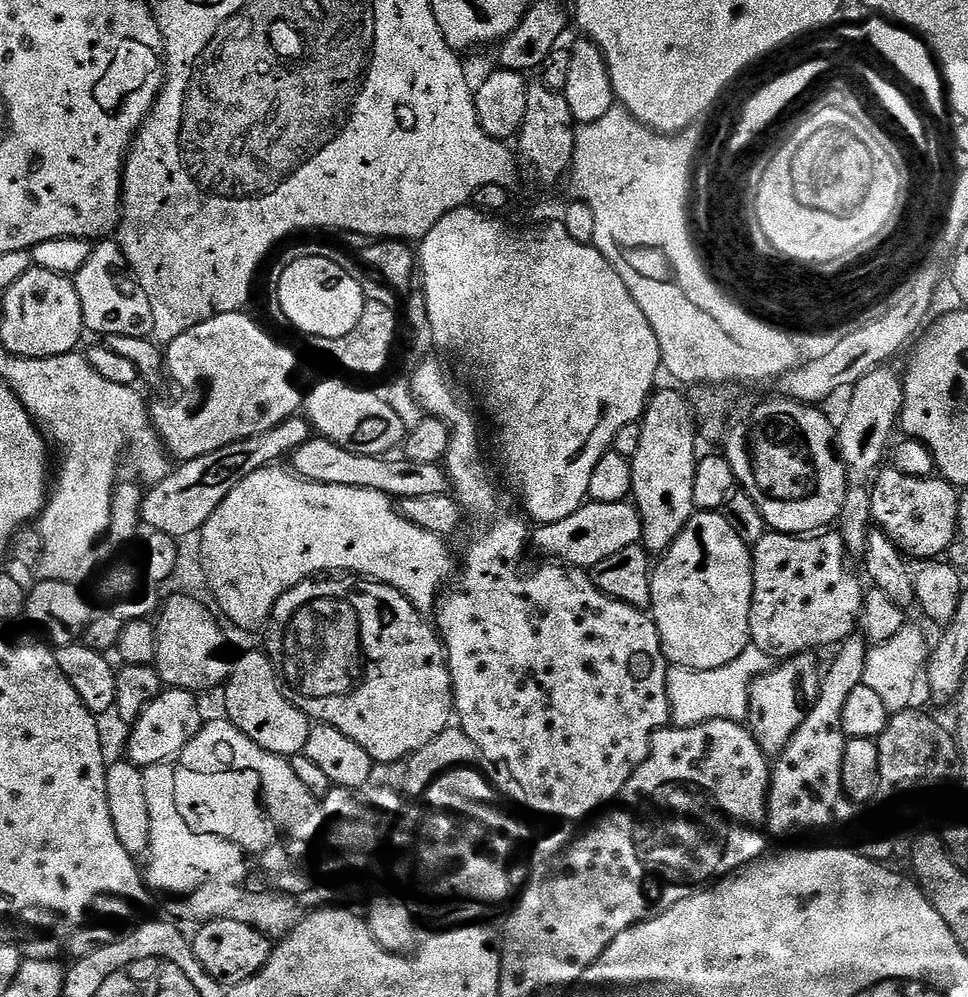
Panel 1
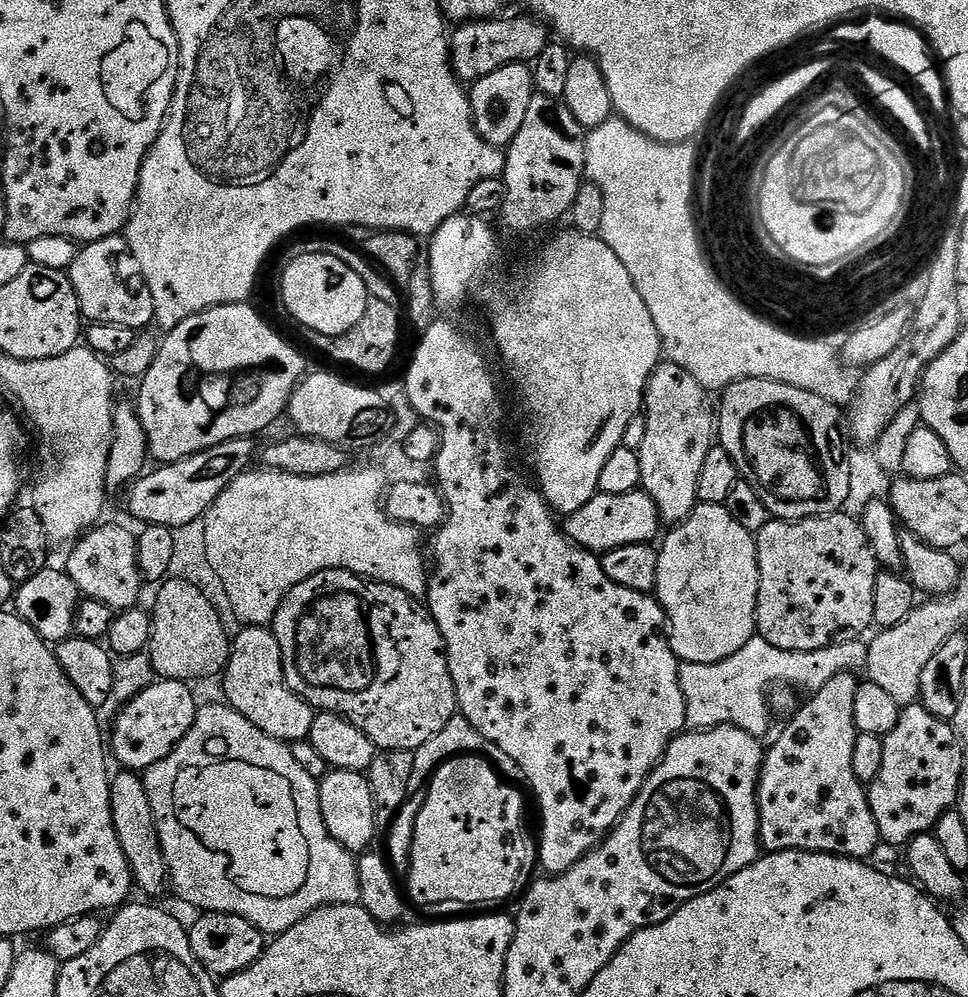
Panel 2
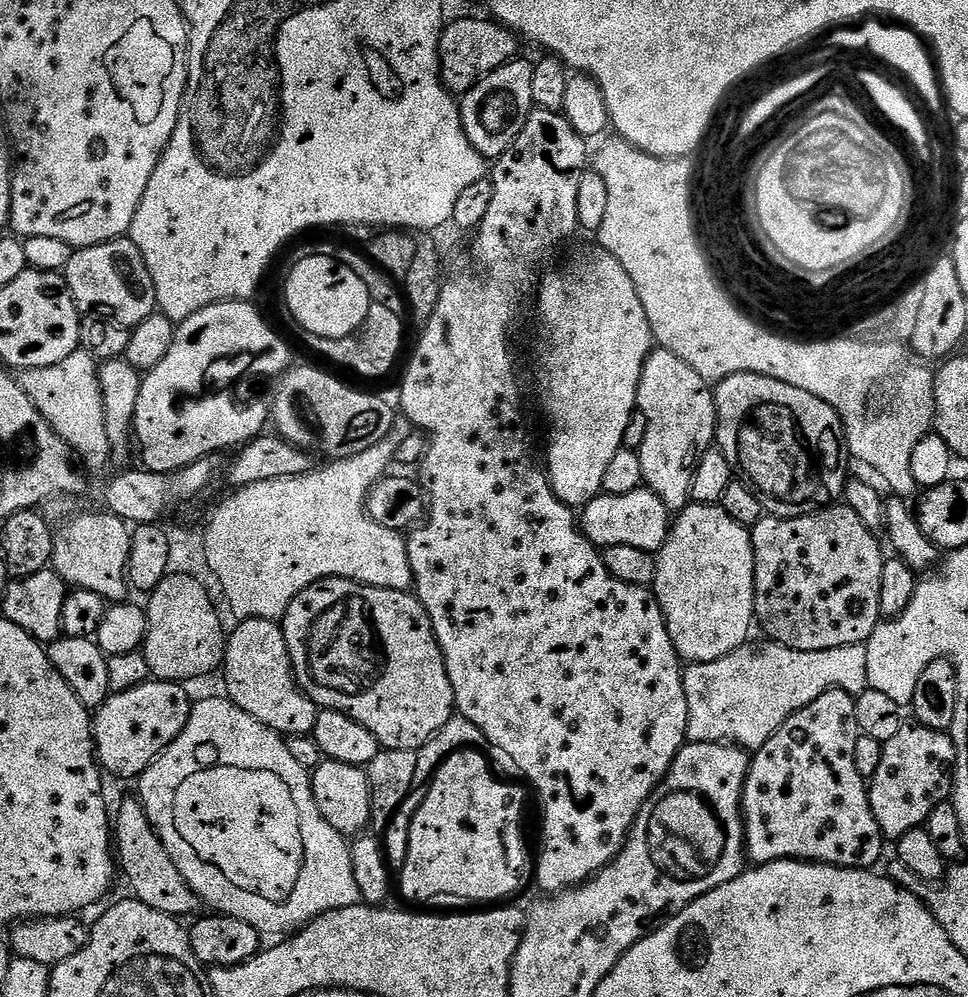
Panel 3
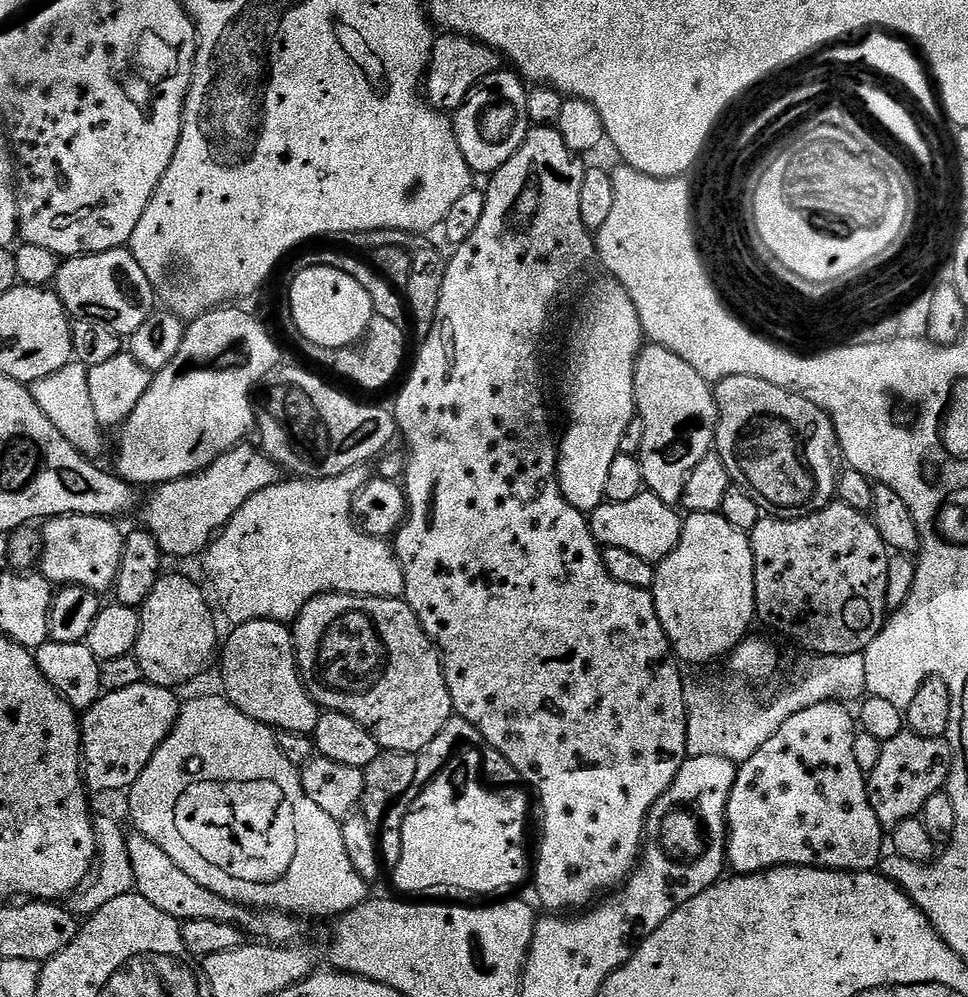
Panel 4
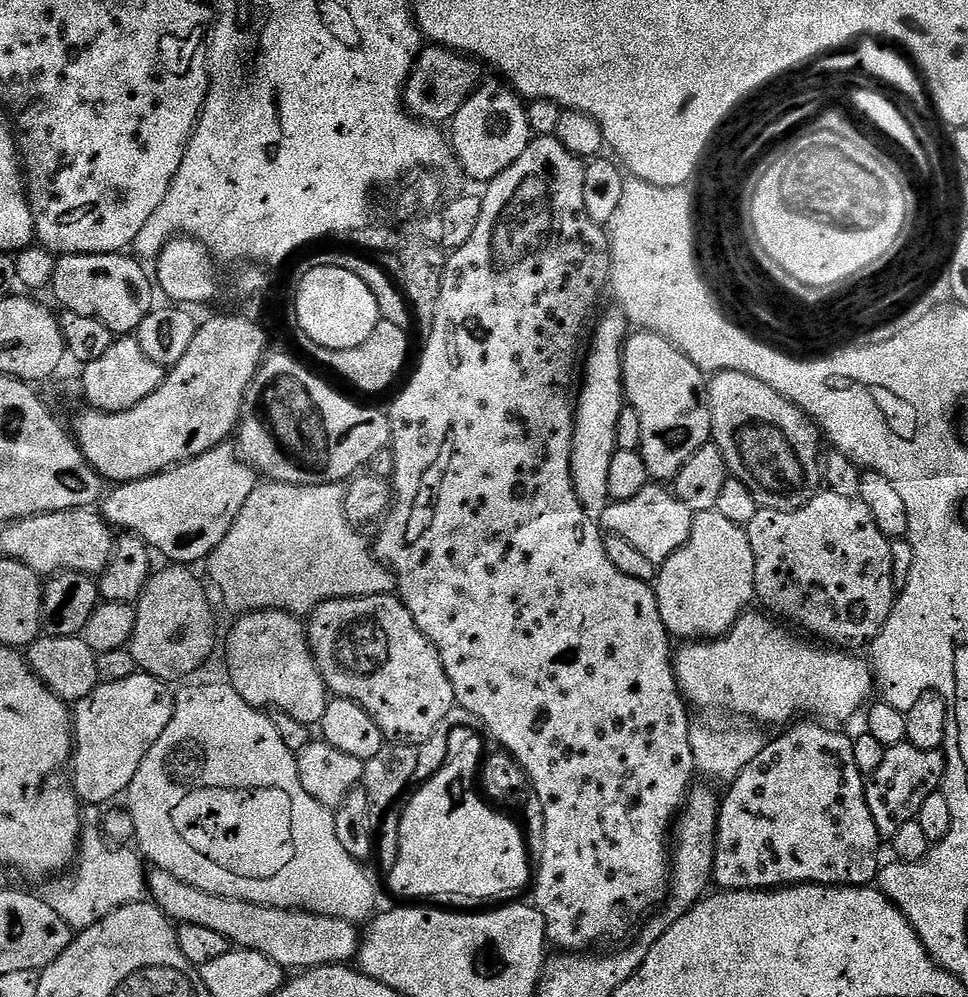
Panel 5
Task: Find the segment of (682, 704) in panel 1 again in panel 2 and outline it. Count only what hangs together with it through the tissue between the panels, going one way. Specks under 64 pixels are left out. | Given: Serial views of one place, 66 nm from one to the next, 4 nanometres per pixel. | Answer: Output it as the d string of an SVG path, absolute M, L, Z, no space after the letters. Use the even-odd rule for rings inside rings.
M757 634L752 637L738 654L730 654L722 662L713 664L685 664L680 665L680 685L686 702L687 727L692 730L717 728L723 724L733 724L735 728L746 730L751 736L764 738L768 732L768 723L774 717L770 707L769 692L777 686L791 686L793 689L805 688L805 693L814 694L830 682L839 672L855 673L856 668L863 669L868 663L868 644L860 638L849 638L839 642L828 644L822 650L810 650L809 652L787 652L778 650L778 646L770 646Z

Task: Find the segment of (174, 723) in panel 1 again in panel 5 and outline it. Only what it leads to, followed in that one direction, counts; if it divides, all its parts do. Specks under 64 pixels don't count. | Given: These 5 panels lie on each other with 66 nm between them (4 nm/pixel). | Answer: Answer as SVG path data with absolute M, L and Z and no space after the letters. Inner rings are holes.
M147 674L122 678L122 682L97 684L85 700L75 705L72 717L74 751L70 761L71 787L88 806L104 806L115 796L123 797L142 758L150 754L150 746L162 738L162 730L174 718L176 696L163 680Z

